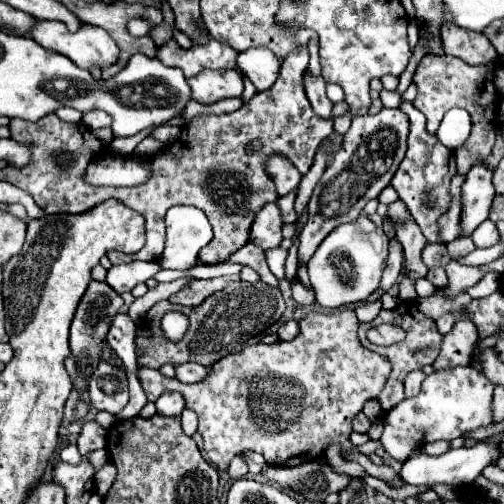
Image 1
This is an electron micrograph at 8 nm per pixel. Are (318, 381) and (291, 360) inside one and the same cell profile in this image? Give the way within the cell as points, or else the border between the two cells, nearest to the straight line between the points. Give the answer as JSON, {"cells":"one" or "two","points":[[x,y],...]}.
{"cells":"one","points":[[304,375]]}

